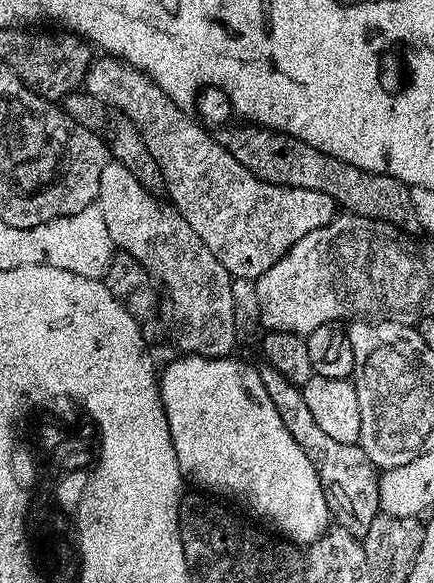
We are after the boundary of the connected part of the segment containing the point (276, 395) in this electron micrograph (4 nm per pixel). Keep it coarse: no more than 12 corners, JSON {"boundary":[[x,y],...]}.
{"boundary":[[276,367],[261,385],[313,461],[338,526],[360,541],[379,516],[379,476],[358,443],[321,433]]}

